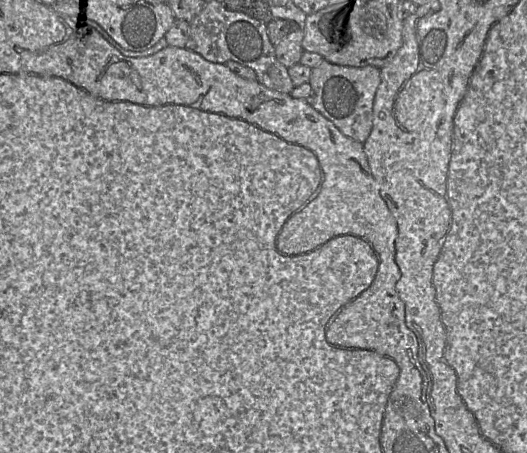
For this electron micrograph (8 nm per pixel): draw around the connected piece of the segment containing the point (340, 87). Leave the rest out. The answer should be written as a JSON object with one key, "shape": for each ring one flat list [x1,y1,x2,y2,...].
{"shape":[[320,55,309,67,307,81,311,86,308,102,313,108,330,120,346,137,363,144,372,128,373,102,381,81,380,69,374,66,340,66]]}

